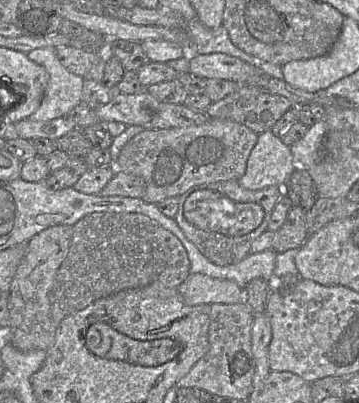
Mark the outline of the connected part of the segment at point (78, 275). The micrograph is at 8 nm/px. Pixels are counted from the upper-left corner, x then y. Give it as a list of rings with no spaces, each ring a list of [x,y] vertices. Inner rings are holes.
[[[94,212],[73,225],[68,254],[49,292],[53,327],[94,301],[125,289],[160,282],[177,289],[190,275],[190,261],[181,241],[170,231],[140,213]]]

